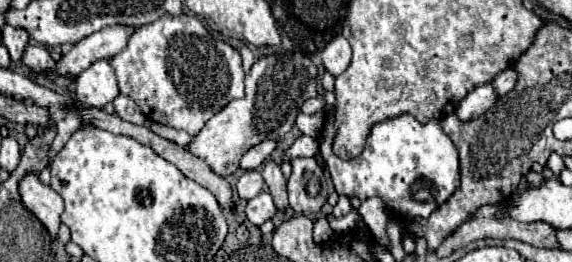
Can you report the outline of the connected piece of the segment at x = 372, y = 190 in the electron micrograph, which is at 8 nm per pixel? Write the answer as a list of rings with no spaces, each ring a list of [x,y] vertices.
[[[330,107],[320,133],[320,155],[328,163],[328,171],[338,195],[354,195],[360,201],[368,197],[380,197],[390,213],[428,217],[460,185],[458,149],[442,131],[438,119],[420,123],[412,115],[402,113],[398,117],[380,121],[372,125],[364,151],[354,159],[340,159],[334,155],[334,137],[334,107]]]

